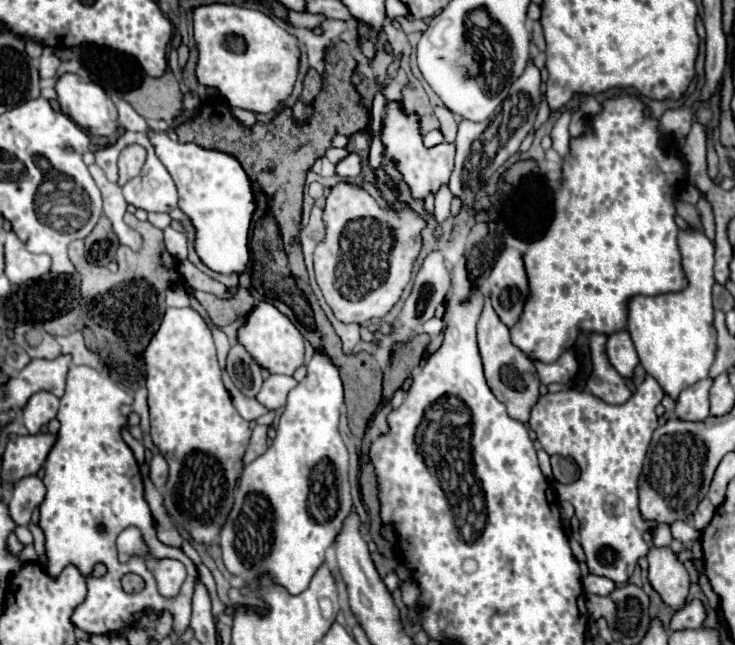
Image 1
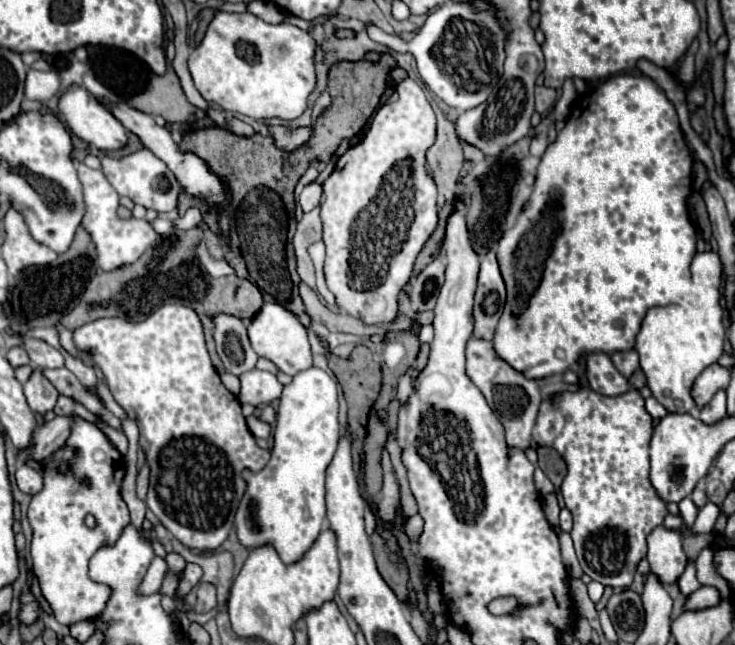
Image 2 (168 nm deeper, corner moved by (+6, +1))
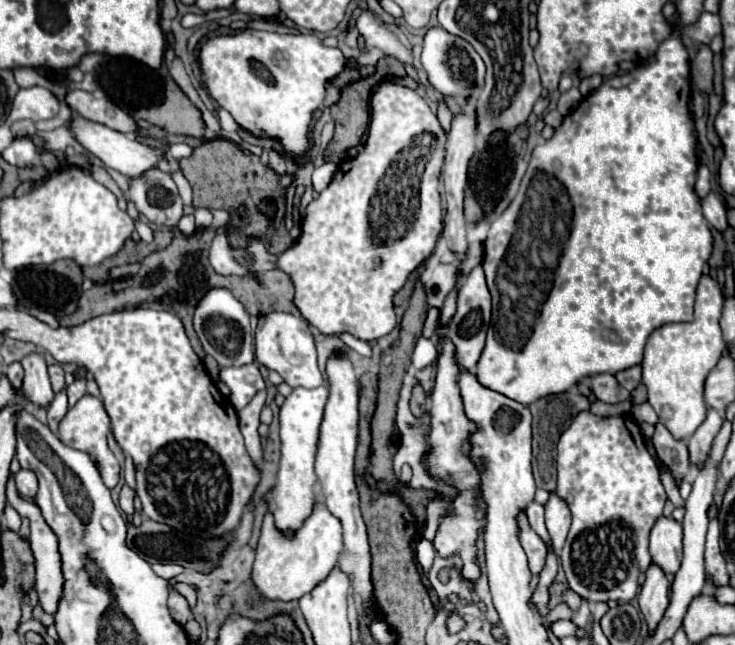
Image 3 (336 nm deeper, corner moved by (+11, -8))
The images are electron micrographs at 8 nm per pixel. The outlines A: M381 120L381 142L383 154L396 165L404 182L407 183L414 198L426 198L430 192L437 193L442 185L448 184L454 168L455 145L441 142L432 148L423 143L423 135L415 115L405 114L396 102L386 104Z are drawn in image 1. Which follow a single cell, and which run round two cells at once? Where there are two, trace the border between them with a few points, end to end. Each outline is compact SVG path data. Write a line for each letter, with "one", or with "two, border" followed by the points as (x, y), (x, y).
A: one

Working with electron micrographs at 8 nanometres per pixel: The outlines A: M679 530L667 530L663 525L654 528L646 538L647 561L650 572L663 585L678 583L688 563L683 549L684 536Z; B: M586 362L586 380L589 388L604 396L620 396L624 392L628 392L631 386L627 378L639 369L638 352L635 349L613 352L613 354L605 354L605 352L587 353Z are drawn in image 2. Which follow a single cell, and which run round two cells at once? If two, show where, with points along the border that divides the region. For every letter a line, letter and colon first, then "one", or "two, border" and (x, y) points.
A: one
B: two, border (610, 355), (609, 357), (613, 365), (626, 378)

